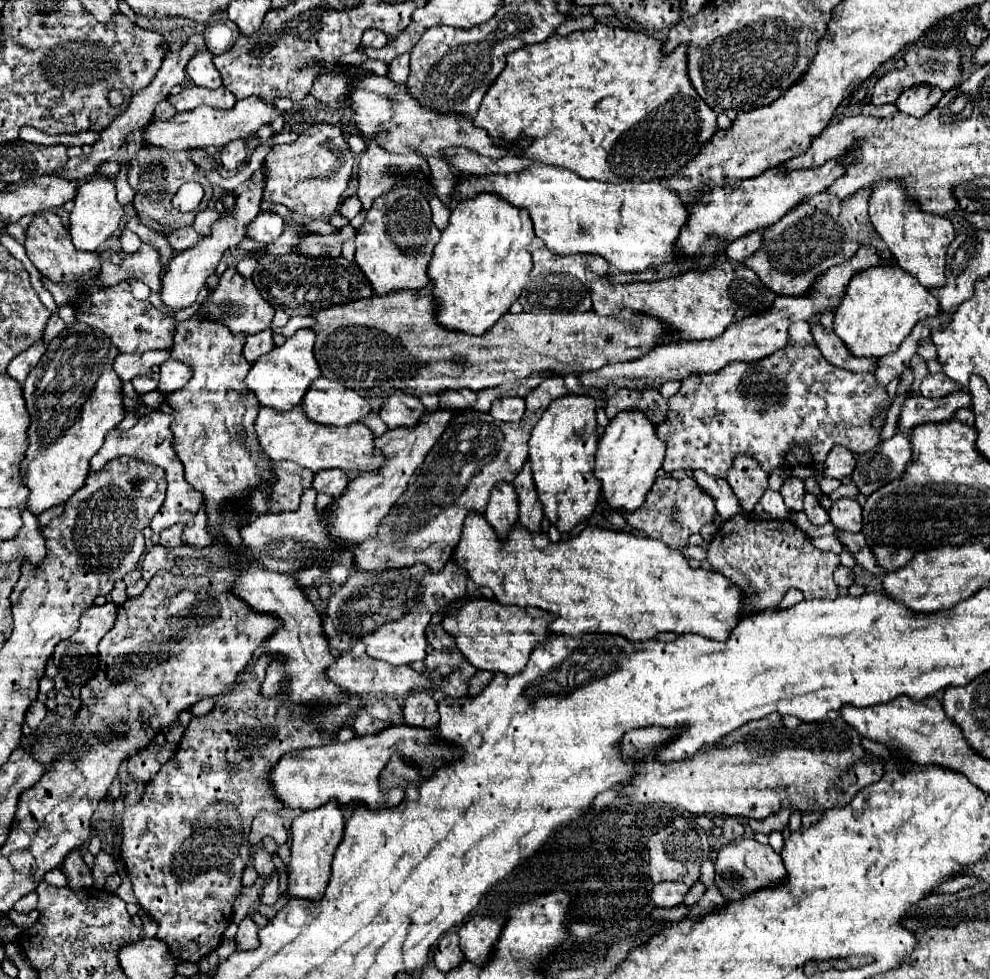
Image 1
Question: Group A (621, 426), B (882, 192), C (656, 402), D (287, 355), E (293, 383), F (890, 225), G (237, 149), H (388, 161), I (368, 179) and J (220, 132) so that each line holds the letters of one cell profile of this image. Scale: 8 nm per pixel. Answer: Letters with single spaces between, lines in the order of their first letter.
A
B F
C
D E
G
H I
J

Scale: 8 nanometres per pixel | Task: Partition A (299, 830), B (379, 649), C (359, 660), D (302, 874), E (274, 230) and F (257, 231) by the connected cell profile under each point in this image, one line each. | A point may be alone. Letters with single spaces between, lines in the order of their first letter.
A D
B
C
E F

